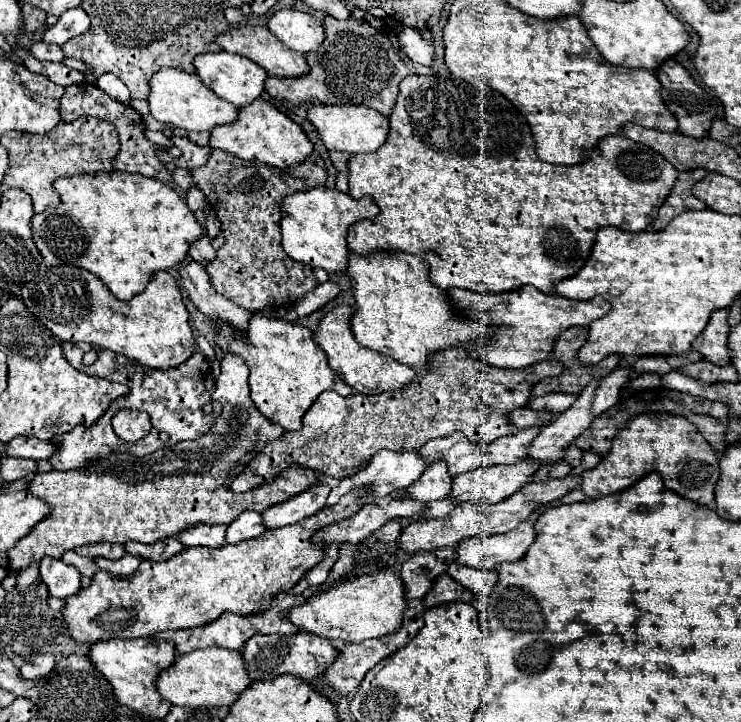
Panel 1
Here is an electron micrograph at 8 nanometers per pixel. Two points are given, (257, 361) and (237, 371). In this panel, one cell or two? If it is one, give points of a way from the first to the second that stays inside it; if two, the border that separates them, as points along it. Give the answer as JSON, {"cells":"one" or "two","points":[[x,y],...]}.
{"cells":"two","points":[[222,353],[232,352],[244,359],[249,369],[248,385],[254,405],[264,417],[281,425],[285,432]]}

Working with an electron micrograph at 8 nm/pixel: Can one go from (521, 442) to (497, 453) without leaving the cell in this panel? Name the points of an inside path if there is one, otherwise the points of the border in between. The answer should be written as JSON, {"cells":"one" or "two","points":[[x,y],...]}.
{"cells":"one","points":[[503,451]]}

